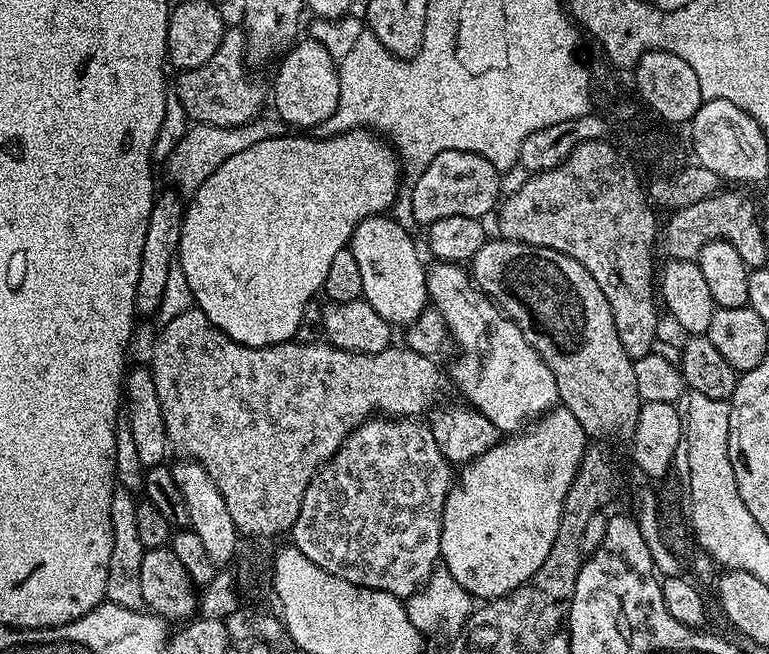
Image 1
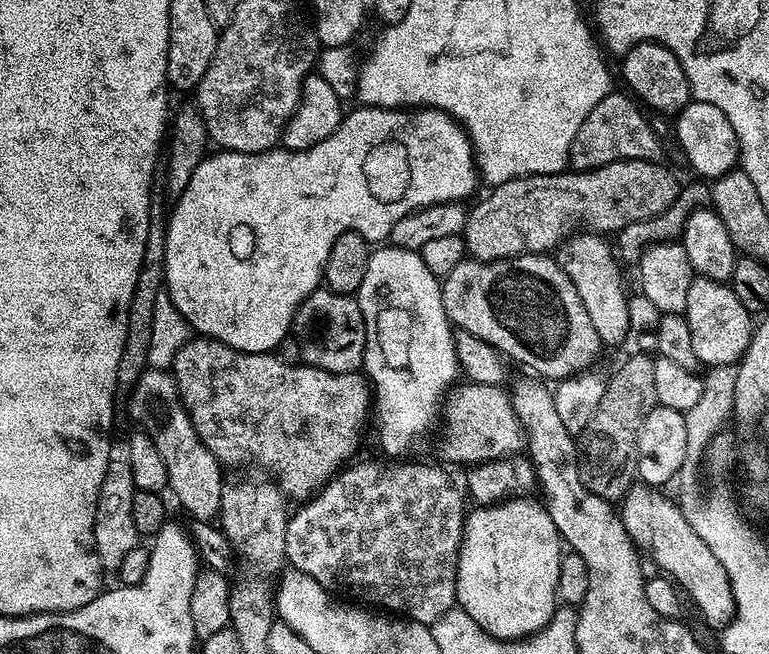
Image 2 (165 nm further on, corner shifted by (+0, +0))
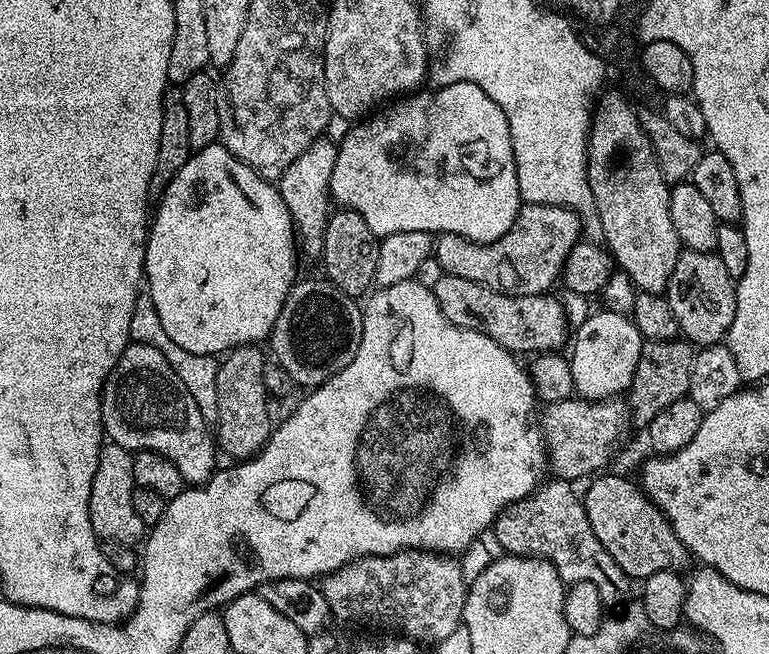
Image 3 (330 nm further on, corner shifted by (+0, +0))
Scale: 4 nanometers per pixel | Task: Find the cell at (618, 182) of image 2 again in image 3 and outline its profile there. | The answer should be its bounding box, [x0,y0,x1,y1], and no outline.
[434,204,582,296]

